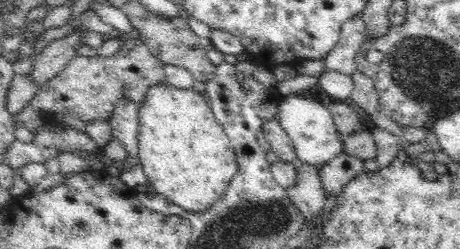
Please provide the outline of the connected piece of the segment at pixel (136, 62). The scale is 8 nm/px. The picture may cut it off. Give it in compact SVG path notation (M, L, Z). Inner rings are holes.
M129 39L112 57L73 57L61 72L40 87L30 104L38 112L73 114L86 123L107 120L115 108L117 98L127 97L133 102L143 103L149 88L164 79L163 63L149 52L149 47L141 39Z

